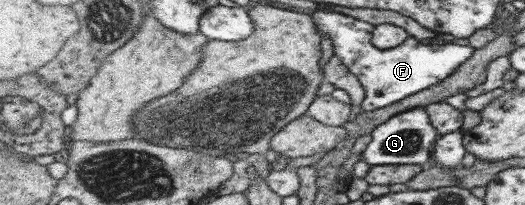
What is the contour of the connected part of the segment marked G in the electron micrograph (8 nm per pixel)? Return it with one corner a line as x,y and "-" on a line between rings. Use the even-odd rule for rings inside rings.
426,107
413,108
393,116
391,120
380,124
372,132
372,141
364,152
364,159
369,166
419,164
426,165
431,158
435,142
441,134
431,122

